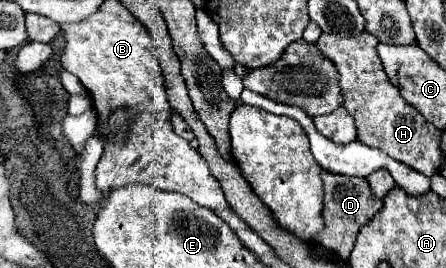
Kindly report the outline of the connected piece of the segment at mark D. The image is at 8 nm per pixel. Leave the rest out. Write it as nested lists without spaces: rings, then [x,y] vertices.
[[[321,172],[325,184],[325,230],[321,232],[321,244],[333,252],[351,252],[355,244],[355,236],[383,206],[383,200],[377,200],[373,192],[369,192],[369,182],[365,178],[353,176],[337,176],[333,172]]]

